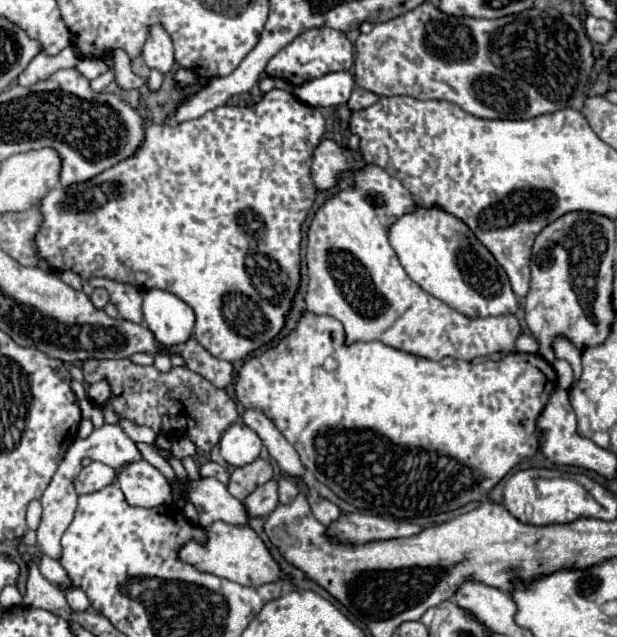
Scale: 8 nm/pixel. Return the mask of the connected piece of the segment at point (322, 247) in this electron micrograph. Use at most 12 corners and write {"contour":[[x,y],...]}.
{"contour":[[355,172],[307,238],[307,310],[345,344],[427,360],[515,352],[513,314],[467,318],[387,242],[415,208]]}

